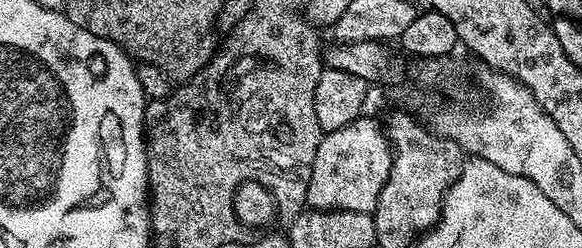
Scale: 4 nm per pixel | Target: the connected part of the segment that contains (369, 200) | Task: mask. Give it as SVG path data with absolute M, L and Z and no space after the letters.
M368 116L355 118L345 128L324 133L307 185L306 205L312 210L348 210L371 214L378 204L391 166L391 147L384 127Z

